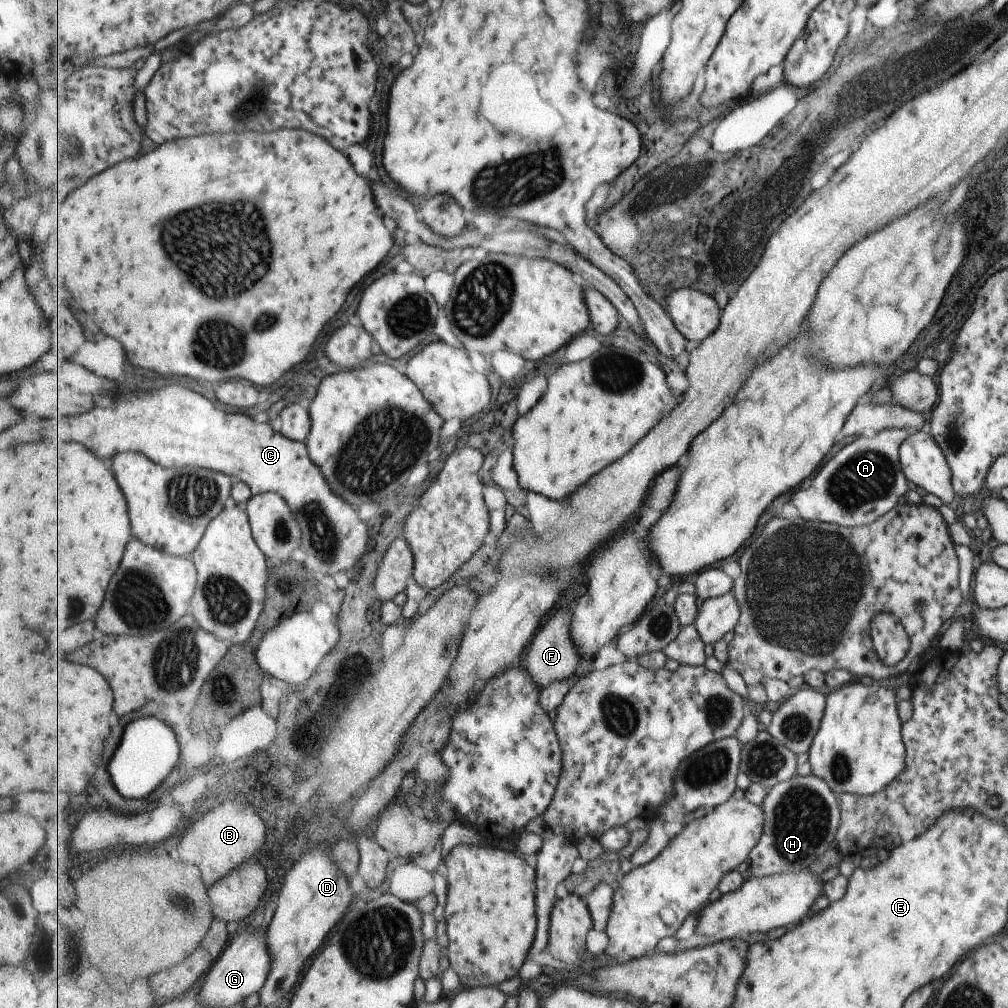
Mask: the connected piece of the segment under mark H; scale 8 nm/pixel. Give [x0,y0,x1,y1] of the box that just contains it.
[746,773,841,878]

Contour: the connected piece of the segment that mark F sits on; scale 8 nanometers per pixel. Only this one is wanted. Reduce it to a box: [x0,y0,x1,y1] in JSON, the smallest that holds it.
[527,610,582,691]

